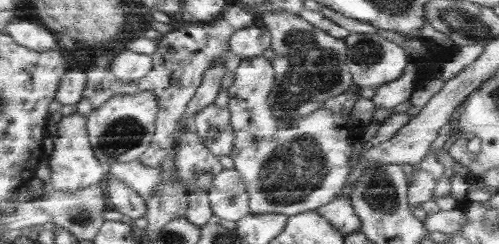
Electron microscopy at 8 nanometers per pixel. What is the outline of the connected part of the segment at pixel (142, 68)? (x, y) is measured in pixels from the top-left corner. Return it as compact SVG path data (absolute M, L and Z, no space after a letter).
M132 50L115 55L111 62L111 71L114 76L127 84L140 81L152 70L152 55L139 54Z

